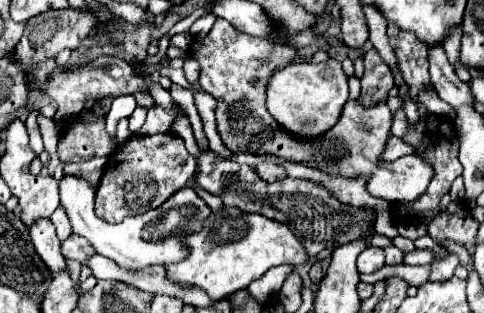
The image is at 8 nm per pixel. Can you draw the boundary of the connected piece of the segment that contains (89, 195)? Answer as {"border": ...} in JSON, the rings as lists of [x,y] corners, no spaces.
{"border":[[[63,175],[59,181],[61,205],[71,221],[73,233],[85,237],[99,255],[115,261],[125,269],[143,269],[149,265],[169,265],[185,259],[189,247],[185,247],[185,235],[193,231],[201,231],[205,219],[211,215],[209,205],[195,193],[193,187],[183,187],[175,195],[171,195],[161,207],[155,211],[147,211],[145,215],[125,217],[125,221],[117,225],[109,225],[99,219],[93,211],[95,189],[91,183],[77,175]]]}

